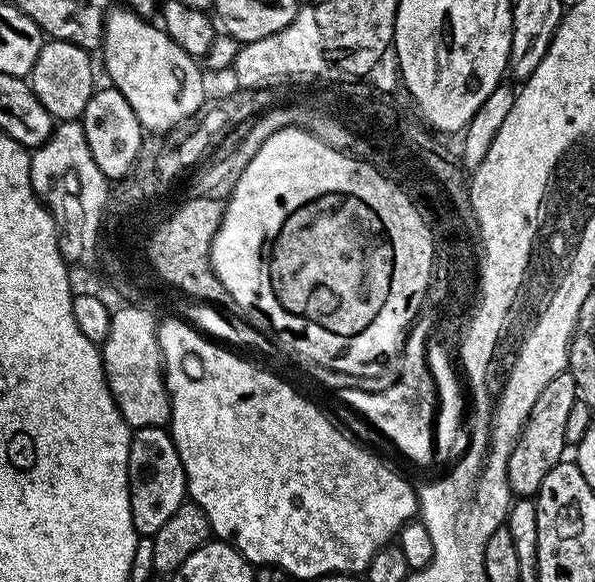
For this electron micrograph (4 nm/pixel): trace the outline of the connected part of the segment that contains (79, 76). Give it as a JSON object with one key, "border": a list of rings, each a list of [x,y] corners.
{"border":[[[48,39],[34,62],[29,81],[41,104],[56,121],[76,121],[82,117],[85,105],[91,99],[94,84],[92,55],[69,41]]]}

